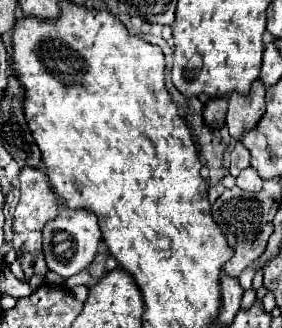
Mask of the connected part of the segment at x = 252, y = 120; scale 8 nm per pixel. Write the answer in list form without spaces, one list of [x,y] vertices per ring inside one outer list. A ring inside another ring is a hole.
[[[255,80],[247,96],[233,92],[227,100],[229,100],[229,112],[225,126],[231,138],[239,140],[245,132],[253,130],[261,120],[261,116],[265,114],[265,86],[261,84],[261,80]]]

